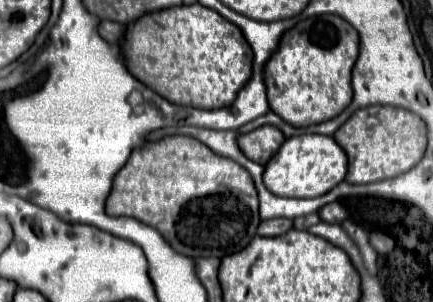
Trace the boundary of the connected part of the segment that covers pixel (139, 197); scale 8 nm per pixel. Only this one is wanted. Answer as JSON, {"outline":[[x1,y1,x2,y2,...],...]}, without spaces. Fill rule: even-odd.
{"outline":[[165,136,157,142,147,142,145,146,135,148,127,164,115,174,111,194,105,202,105,212,109,216,131,216,153,226,163,234,175,252,189,258,223,258,243,250,259,226,261,218,257,208,257,190,249,172,245,172,245,168,241,168,237,162,213,154,205,144,191,136]]}

